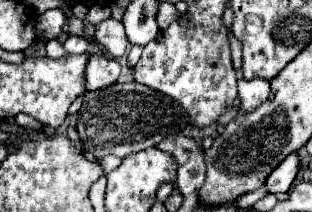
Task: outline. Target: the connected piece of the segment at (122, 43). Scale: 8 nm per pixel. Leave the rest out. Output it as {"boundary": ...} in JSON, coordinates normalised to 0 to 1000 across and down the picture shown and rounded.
{"boundary":[[[346,85],[333,104],[321,104],[308,123],[308,189],[346,236],[353,264],[365,274],[385,274],[404,255],[404,226],[410,226],[410,179],[404,179],[404,151],[397,151],[397,123],[385,94],[365,94],[365,85]]]}

